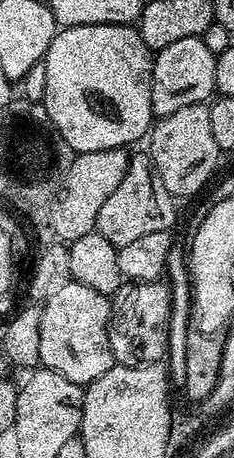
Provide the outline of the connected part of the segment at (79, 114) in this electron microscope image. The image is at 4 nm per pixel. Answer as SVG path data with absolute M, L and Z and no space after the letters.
M84 24L83 26L68 26L59 29L54 35L52 44L48 48L44 59L44 70L46 66L46 86L41 87L42 100L52 124L58 129L58 134L69 144L74 154L84 152L100 152L101 150L117 150L129 147L129 142L134 142L137 138L145 139L148 131L155 121L152 112L152 92L150 91L150 73L154 67L152 52L144 44L144 40L138 35L137 29L133 25L127 24Z

